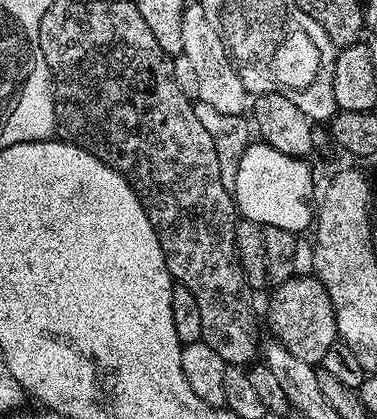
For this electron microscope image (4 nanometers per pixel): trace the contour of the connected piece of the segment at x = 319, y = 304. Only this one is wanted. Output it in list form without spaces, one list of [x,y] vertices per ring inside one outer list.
[[[293,275],[288,281],[279,282],[275,286],[272,298],[268,301],[268,325],[272,328],[271,336],[284,344],[290,355],[297,356],[314,367],[323,362],[326,351],[338,340],[336,336],[336,316],[330,303],[330,295],[326,295],[326,287],[315,275]]]

